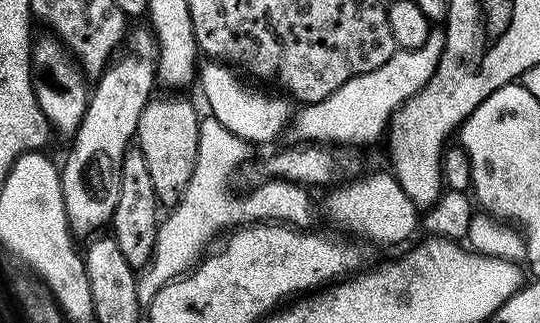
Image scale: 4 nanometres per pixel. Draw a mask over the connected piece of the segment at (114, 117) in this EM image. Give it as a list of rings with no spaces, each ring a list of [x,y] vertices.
[[[144,28],[128,30],[119,56],[110,61],[101,76],[96,78],[94,85],[97,86],[94,89],[92,86],[81,126],[72,138],[73,146],[65,157],[65,165],[60,166],[65,214],[70,230],[77,235],[96,234],[100,225],[108,226],[112,222],[115,203],[119,203],[121,160],[137,136],[137,124],[139,115],[143,115],[143,107],[155,93],[157,39],[152,28]]]

